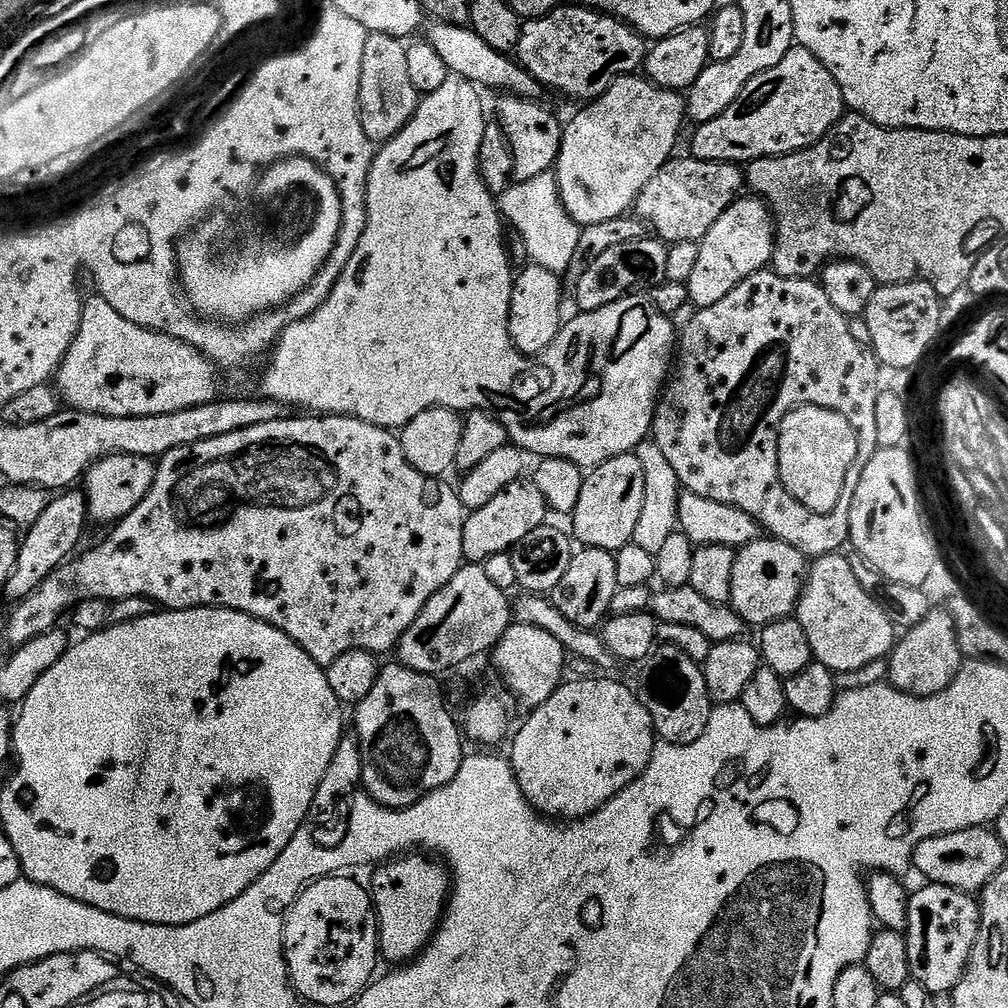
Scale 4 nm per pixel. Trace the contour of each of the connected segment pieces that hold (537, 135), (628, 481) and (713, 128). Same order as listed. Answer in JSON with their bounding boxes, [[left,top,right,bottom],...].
[[495,94,564,181],[570,455,644,553],[691,46,846,166]]

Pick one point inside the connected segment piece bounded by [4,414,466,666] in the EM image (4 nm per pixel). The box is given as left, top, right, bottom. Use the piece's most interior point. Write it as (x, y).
(323, 530)

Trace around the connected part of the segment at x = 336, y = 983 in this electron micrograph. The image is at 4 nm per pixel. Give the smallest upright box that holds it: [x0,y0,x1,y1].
[284,874,380,1004]

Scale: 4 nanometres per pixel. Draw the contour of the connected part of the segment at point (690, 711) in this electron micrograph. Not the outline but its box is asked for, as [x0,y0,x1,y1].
[638,646,714,744]

